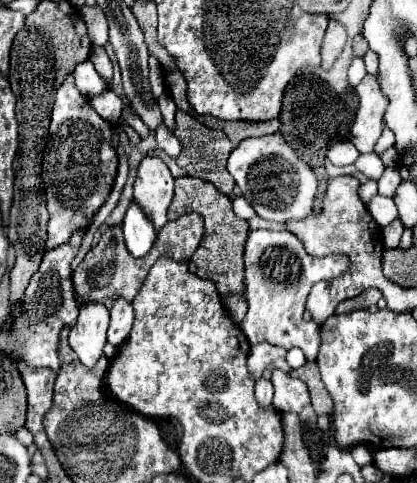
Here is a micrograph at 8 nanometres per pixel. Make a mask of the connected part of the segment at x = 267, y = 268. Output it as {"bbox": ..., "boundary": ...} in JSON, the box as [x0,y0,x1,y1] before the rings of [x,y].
{"bbox":[241,230,349,362],"boundary":[[[255,230],[249,232],[245,244],[245,298],[249,312],[241,322],[251,344],[269,342],[283,348],[301,348],[309,362],[315,362],[319,352],[321,336],[317,334],[319,326],[315,322],[303,320],[305,302],[309,290],[319,280],[333,280],[349,268],[347,256],[327,256],[313,258],[303,250],[303,244],[289,232],[281,230]]]}

